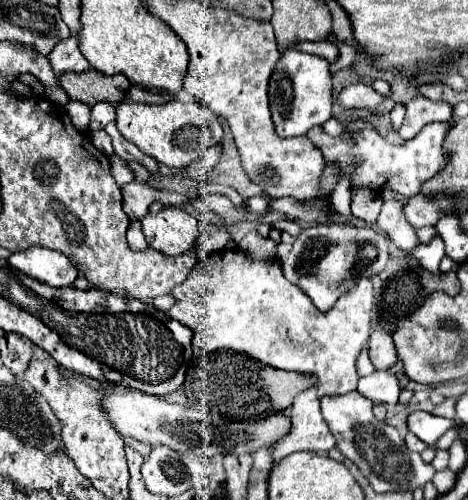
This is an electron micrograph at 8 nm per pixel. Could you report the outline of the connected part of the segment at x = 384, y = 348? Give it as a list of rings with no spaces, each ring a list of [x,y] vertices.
[[[374,330],[370,336],[370,358],[376,370],[390,370],[398,362],[398,352],[392,334],[386,330]]]

